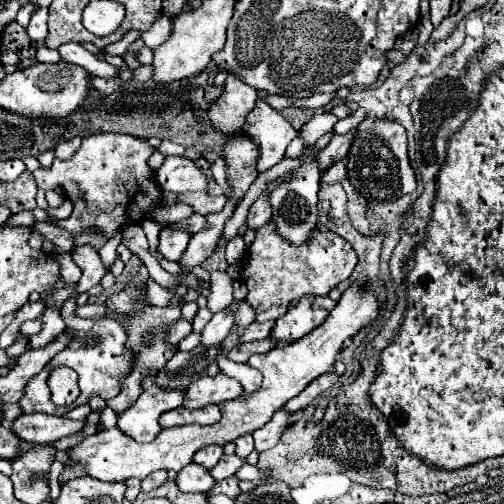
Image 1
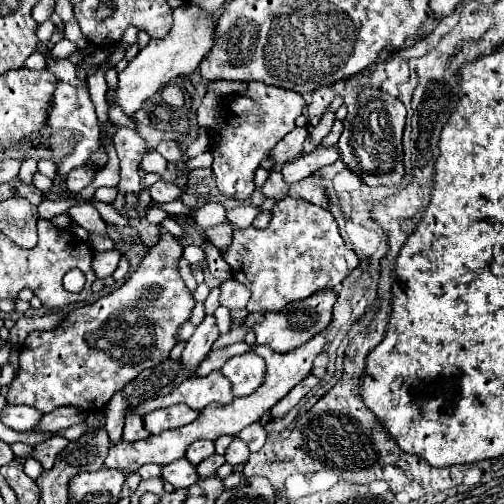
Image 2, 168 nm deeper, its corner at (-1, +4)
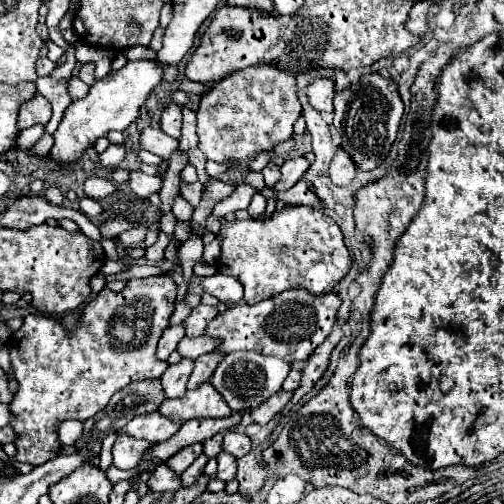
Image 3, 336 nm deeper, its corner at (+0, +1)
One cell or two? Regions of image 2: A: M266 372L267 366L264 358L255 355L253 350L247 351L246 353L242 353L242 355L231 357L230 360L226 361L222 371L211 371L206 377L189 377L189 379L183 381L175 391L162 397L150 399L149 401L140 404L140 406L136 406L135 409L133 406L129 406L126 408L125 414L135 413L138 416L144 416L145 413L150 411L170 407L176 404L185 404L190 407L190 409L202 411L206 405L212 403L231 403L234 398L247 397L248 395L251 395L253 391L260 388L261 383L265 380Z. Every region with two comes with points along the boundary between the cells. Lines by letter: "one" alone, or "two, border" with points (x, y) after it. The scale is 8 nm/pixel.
A: two, border (222, 371), (229, 382), (230, 390), (234, 397)

